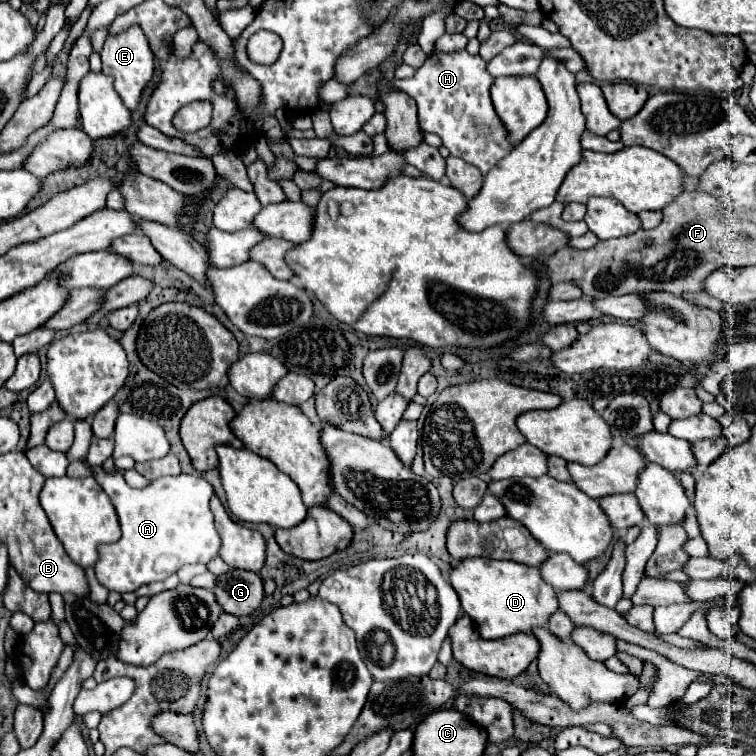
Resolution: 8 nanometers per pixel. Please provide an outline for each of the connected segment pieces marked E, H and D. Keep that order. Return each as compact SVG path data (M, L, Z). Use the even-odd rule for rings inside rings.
M136 26L136 28L130 28L126 32L118 34L118 36L108 34L100 56L102 56L102 72L114 80L114 90L120 94L122 102L130 110L136 110L140 104L140 96L142 96L144 88L148 86L148 82L152 80L154 70L156 70L154 68L154 54L148 46L144 32Z
M458 50L434 52L412 78L394 80L394 86L416 100L422 130L438 134L452 156L478 166L480 172L486 174L512 150L506 128L490 100L492 82L494 78L480 56L470 56L466 50Z
M480 556L460 560L458 566L454 566L450 572L450 584L460 598L462 610L472 618L476 630L486 640L504 638L504 636L510 636L516 632L532 632L532 628L536 628L536 626L546 626L548 618L558 610L554 588L540 578L538 568L532 568L528 564L518 564L518 562L508 562L508 560L492 560L492 558L480 558Z

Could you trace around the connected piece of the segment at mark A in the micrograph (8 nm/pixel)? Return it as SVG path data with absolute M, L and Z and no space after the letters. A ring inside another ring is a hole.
M94 468L94 476L98 484L104 488L104 492L110 496L120 528L122 538L114 544L102 544L100 546L100 560L96 562L96 578L98 582L114 592L136 592L142 584L150 584L156 580L164 580L172 574L176 574L186 564L208 564L212 558L220 552L220 536L214 528L214 516L210 510L210 498L214 494L212 484L204 480L202 476L194 474L178 474L178 476L162 476L160 480L152 480L146 488L136 490L130 488L122 474L106 474L102 468Z

